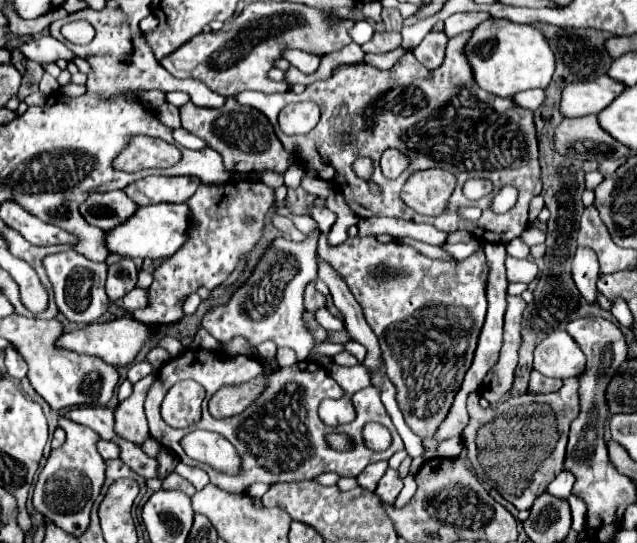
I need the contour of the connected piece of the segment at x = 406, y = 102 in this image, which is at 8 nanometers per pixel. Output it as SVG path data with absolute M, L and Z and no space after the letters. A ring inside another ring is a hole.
M473 30L461 32L451 38L451 46L447 48L447 56L439 68L429 72L423 68L413 52L401 56L401 60L385 72L379 72L367 64L357 66L341 66L333 72L329 80L315 82L305 88L303 94L283 92L271 94L269 98L251 98L249 104L261 110L275 128L279 128L277 114L289 102L311 100L321 108L321 118L317 126L309 134L287 136L277 130L283 146L305 166L313 168L319 178L327 182L337 182L345 196L349 208L359 218L373 216L389 216L401 218L409 222L431 224L445 234L451 234L465 226L457 216L457 208L461 206L479 206L483 210L477 222L467 224L479 240L487 242L509 242L527 228L527 210L533 196L541 192L541 166L539 166L539 144L537 132L533 124L533 112L513 104L511 98L499 98L479 88L473 80L473 72L469 68L469 60L465 60L465 44ZM387 148L405 150L413 162L409 170L397 180L387 180L381 174L379 158ZM359 156L369 156L375 160L373 180L379 186L379 192L371 192L369 184L355 176L351 164ZM443 168L461 176L461 186L469 178L487 178L493 180L495 192L511 182L519 190L519 200L511 208L511 212L495 214L489 210L493 194L481 198L481 202L471 202L459 192L461 204L457 204L457 194L449 198L449 206L441 216L423 216L407 208L401 200L401 188L407 178L417 170ZM483 230L483 232L475 232Z

